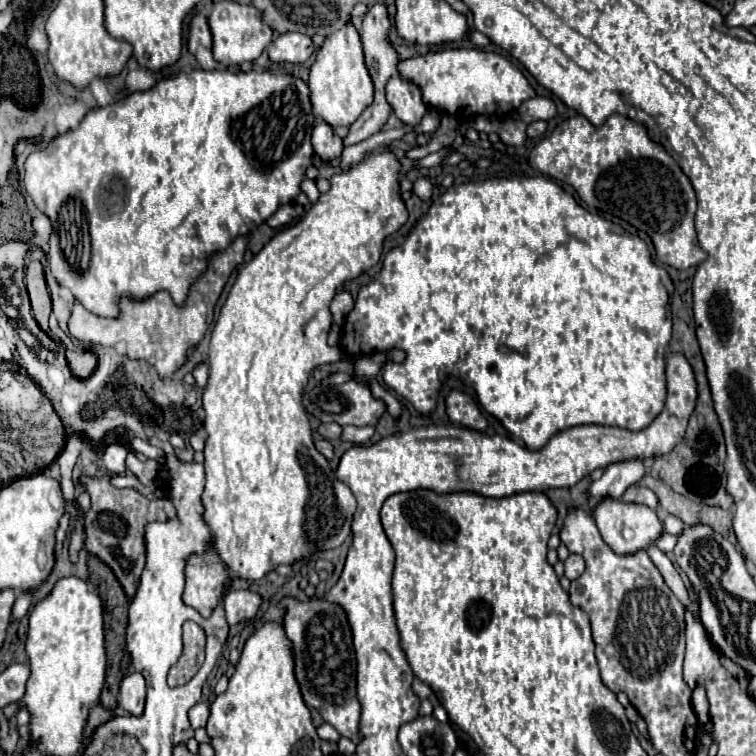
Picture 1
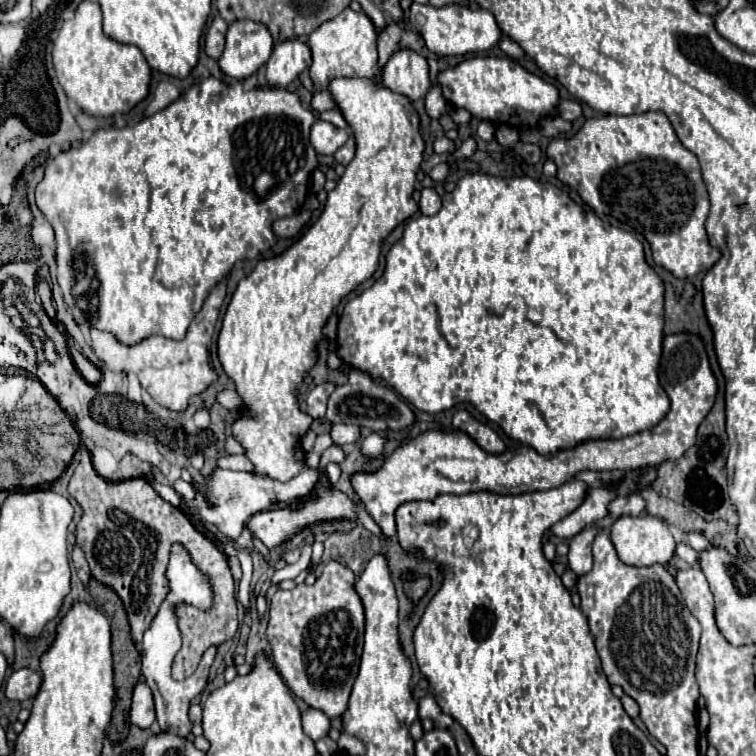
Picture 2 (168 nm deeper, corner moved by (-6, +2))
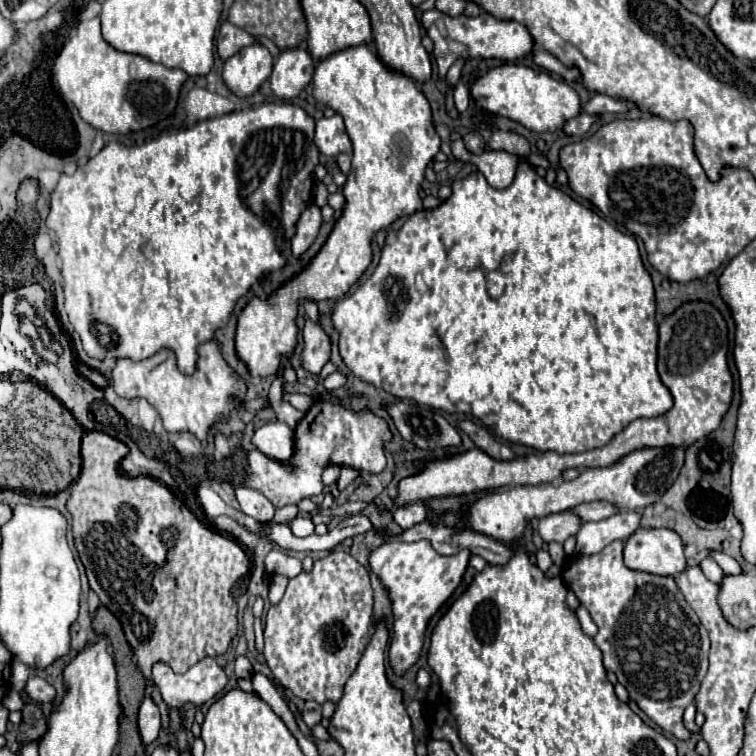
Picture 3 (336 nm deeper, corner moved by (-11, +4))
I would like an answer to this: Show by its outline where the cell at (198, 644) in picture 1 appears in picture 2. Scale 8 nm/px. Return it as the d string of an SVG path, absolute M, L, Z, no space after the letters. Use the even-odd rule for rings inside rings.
M86 446L78 450L78 464L74 468L68 492L82 508L82 516L76 524L76 544L90 564L92 578L112 588L122 600L136 648L140 648L144 632L150 628L150 622L154 620L154 614L158 614L162 598L166 598L168 594L166 566L170 560L170 546L182 544L198 570L210 578L210 588L214 592L214 606L210 610L202 612L188 604L176 606L182 648L174 656L172 676L176 680L188 678L210 646L218 648L224 642L232 640L234 624L238 630L236 584L230 574L226 554L218 548L218 544L200 534L178 508L162 500L148 480L132 478L114 484L96 474L90 460L90 450Z

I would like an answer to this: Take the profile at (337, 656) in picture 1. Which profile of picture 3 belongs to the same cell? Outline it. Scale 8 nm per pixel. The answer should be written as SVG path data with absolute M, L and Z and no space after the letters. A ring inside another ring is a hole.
M333 550L329 556L315 562L311 574L301 572L289 580L285 596L281 602L273 604L265 620L265 660L273 676L291 690L301 700L339 702L343 696L343 686L355 672L363 650L371 638L373 620L373 590L369 584L369 572L351 554L343 550Z

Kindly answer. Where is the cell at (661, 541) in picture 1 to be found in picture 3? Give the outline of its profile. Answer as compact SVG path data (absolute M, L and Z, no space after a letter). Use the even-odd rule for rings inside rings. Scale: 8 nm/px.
M705 558L705 560L699 564L699 568L703 570L703 574L705 574L711 582L715 582L715 584L721 582L721 578L723 578L723 570L717 566L717 562L715 562L713 558Z

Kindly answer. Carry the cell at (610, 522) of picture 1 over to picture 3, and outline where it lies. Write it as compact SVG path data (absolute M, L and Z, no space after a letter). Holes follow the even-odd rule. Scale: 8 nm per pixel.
M637 528L625 540L625 564L631 570L675 576L685 568L683 542L669 528Z

